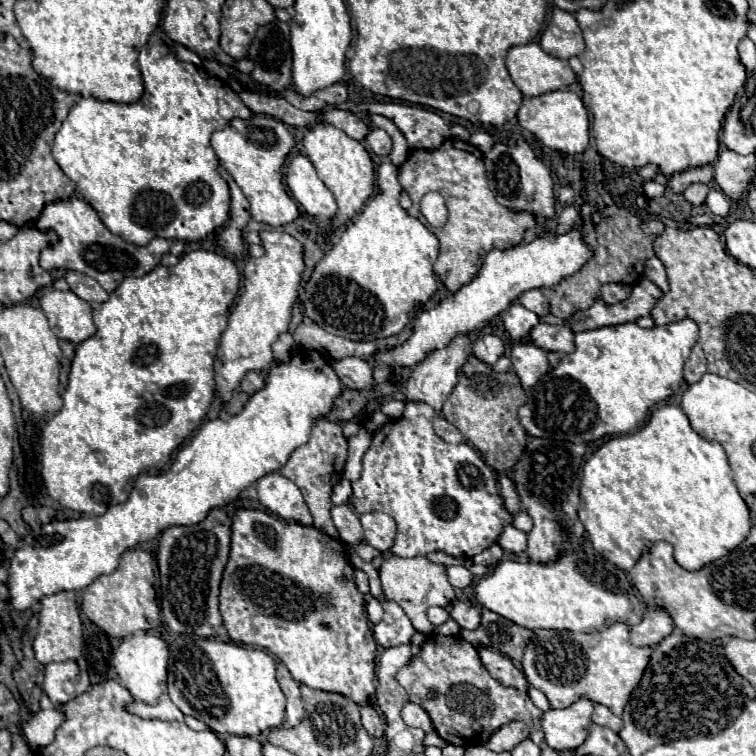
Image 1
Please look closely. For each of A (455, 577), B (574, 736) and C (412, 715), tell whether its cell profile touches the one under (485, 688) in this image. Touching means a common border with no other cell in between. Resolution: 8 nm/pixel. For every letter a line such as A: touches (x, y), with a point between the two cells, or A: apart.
A: apart
B: touches (541, 727)
C: touches (425, 711)

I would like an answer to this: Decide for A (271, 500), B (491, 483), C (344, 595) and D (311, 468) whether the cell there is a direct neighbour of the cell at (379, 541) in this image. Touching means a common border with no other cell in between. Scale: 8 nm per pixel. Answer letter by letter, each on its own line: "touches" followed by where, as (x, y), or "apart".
A: apart
B: touches (392, 518)
C: apart
D: apart

